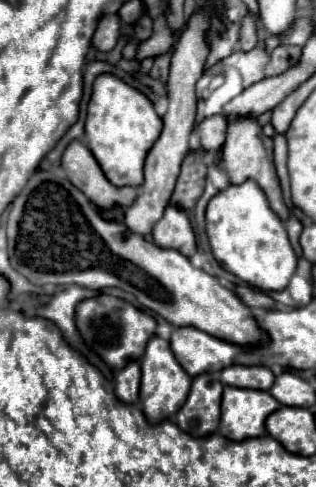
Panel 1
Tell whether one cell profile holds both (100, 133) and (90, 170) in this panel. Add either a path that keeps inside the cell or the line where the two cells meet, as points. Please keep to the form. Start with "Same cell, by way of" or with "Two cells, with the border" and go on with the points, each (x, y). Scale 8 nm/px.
Two cells, with the border (88, 147), (110, 183), (118, 187), (132, 186), (138, 188)

